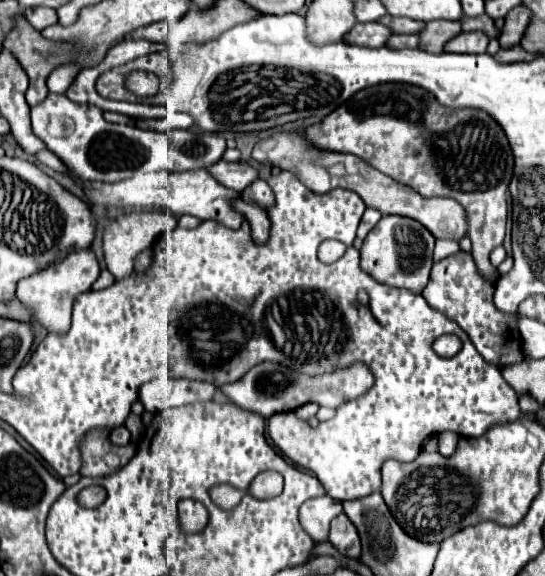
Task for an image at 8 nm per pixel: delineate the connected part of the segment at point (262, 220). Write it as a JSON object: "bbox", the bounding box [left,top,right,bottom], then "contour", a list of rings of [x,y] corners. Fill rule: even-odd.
{"bbox":[232,197,270,243],"contour":[[[240,197],[232,201],[232,207],[242,213],[244,217],[250,219],[252,223],[252,237],[256,243],[264,243],[268,239],[268,229],[270,229],[270,221],[268,221],[268,215],[264,209],[260,209],[258,205],[250,205],[246,201],[242,201]]]}

